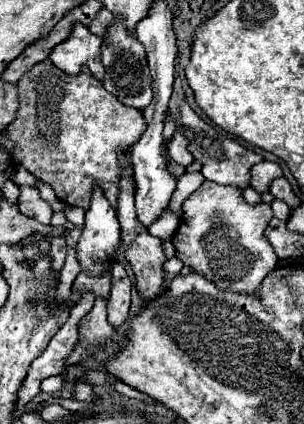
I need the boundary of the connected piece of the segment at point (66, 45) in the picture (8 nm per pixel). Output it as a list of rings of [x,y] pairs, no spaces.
[[[76,23],[62,43],[58,43],[50,55],[52,63],[58,65],[58,69],[64,69],[66,73],[74,75],[78,69],[88,67],[96,79],[104,79],[104,65],[100,61],[100,47],[102,37],[94,35],[86,25]]]

